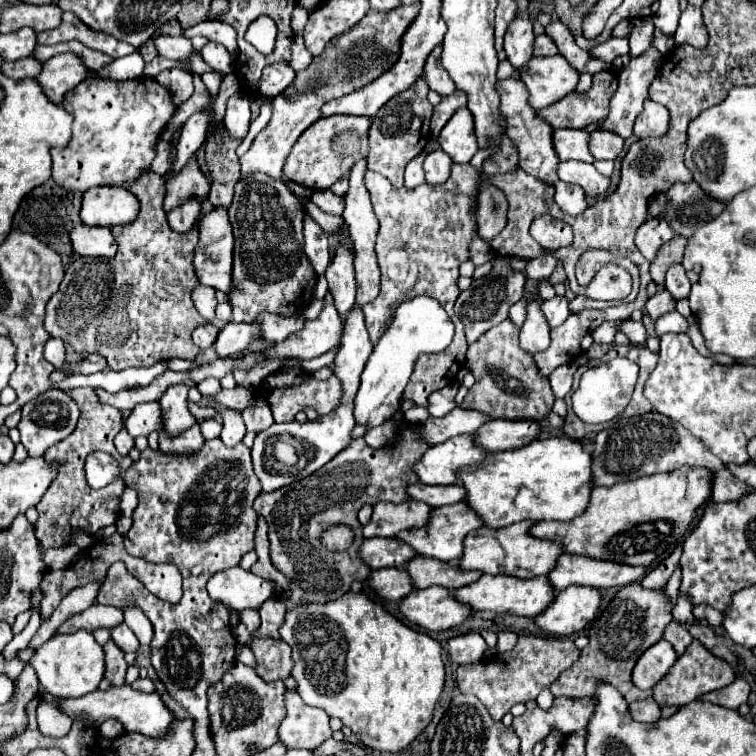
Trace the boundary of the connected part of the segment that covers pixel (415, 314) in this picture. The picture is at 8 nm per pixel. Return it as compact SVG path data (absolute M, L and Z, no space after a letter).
M418 295L408 299L396 307L396 313L390 319L388 329L378 339L372 349L372 355L366 361L366 367L360 375L360 387L354 399L354 417L356 423L366 423L368 427L382 425L394 411L402 399L402 391L412 375L414 363L422 353L440 353L444 351L454 337L454 325L442 305L428 297Z

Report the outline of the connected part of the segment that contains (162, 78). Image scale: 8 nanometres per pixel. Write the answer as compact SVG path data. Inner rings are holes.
M166 69L160 75L156 75L156 81L172 91L176 105L182 105L184 101L188 101L188 97L194 91L192 75L186 71L180 71L180 69Z

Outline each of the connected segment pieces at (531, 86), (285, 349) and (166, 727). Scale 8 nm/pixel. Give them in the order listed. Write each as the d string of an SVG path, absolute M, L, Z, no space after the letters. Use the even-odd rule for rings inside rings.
M534 57L528 63L528 69L520 73L520 79L526 83L530 93L530 105L534 109L548 107L562 99L564 95L574 93L580 73L562 59L554 57Z
M326 295L326 307L316 321L306 321L306 327L290 339L274 345L274 351L266 351L264 359L312 359L340 343L342 319L334 307L332 295Z
M122 685L122 687L112 687L108 691L92 691L80 699L64 699L60 701L60 709L64 713L68 713L70 717L84 717L88 721L92 721L96 727L104 721L104 719L116 719L124 725L124 731L132 733L142 733L146 737L152 737L152 739L160 739L164 735L170 735L172 731L172 723L176 719L176 715L164 705L162 697L154 691L154 693L142 693L142 691L136 691L132 689L130 685Z

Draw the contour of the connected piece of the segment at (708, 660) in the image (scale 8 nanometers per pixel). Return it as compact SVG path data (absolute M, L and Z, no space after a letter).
M692 641L684 655L678 657L678 661L674 663L674 667L670 667L668 675L664 675L654 687L652 687L652 697L656 699L658 705L686 705L692 703L696 697L702 697L704 693L722 689L726 685L730 685L736 679L732 667L724 661L718 659L716 655L710 655L710 651L706 651L706 647L700 641Z

